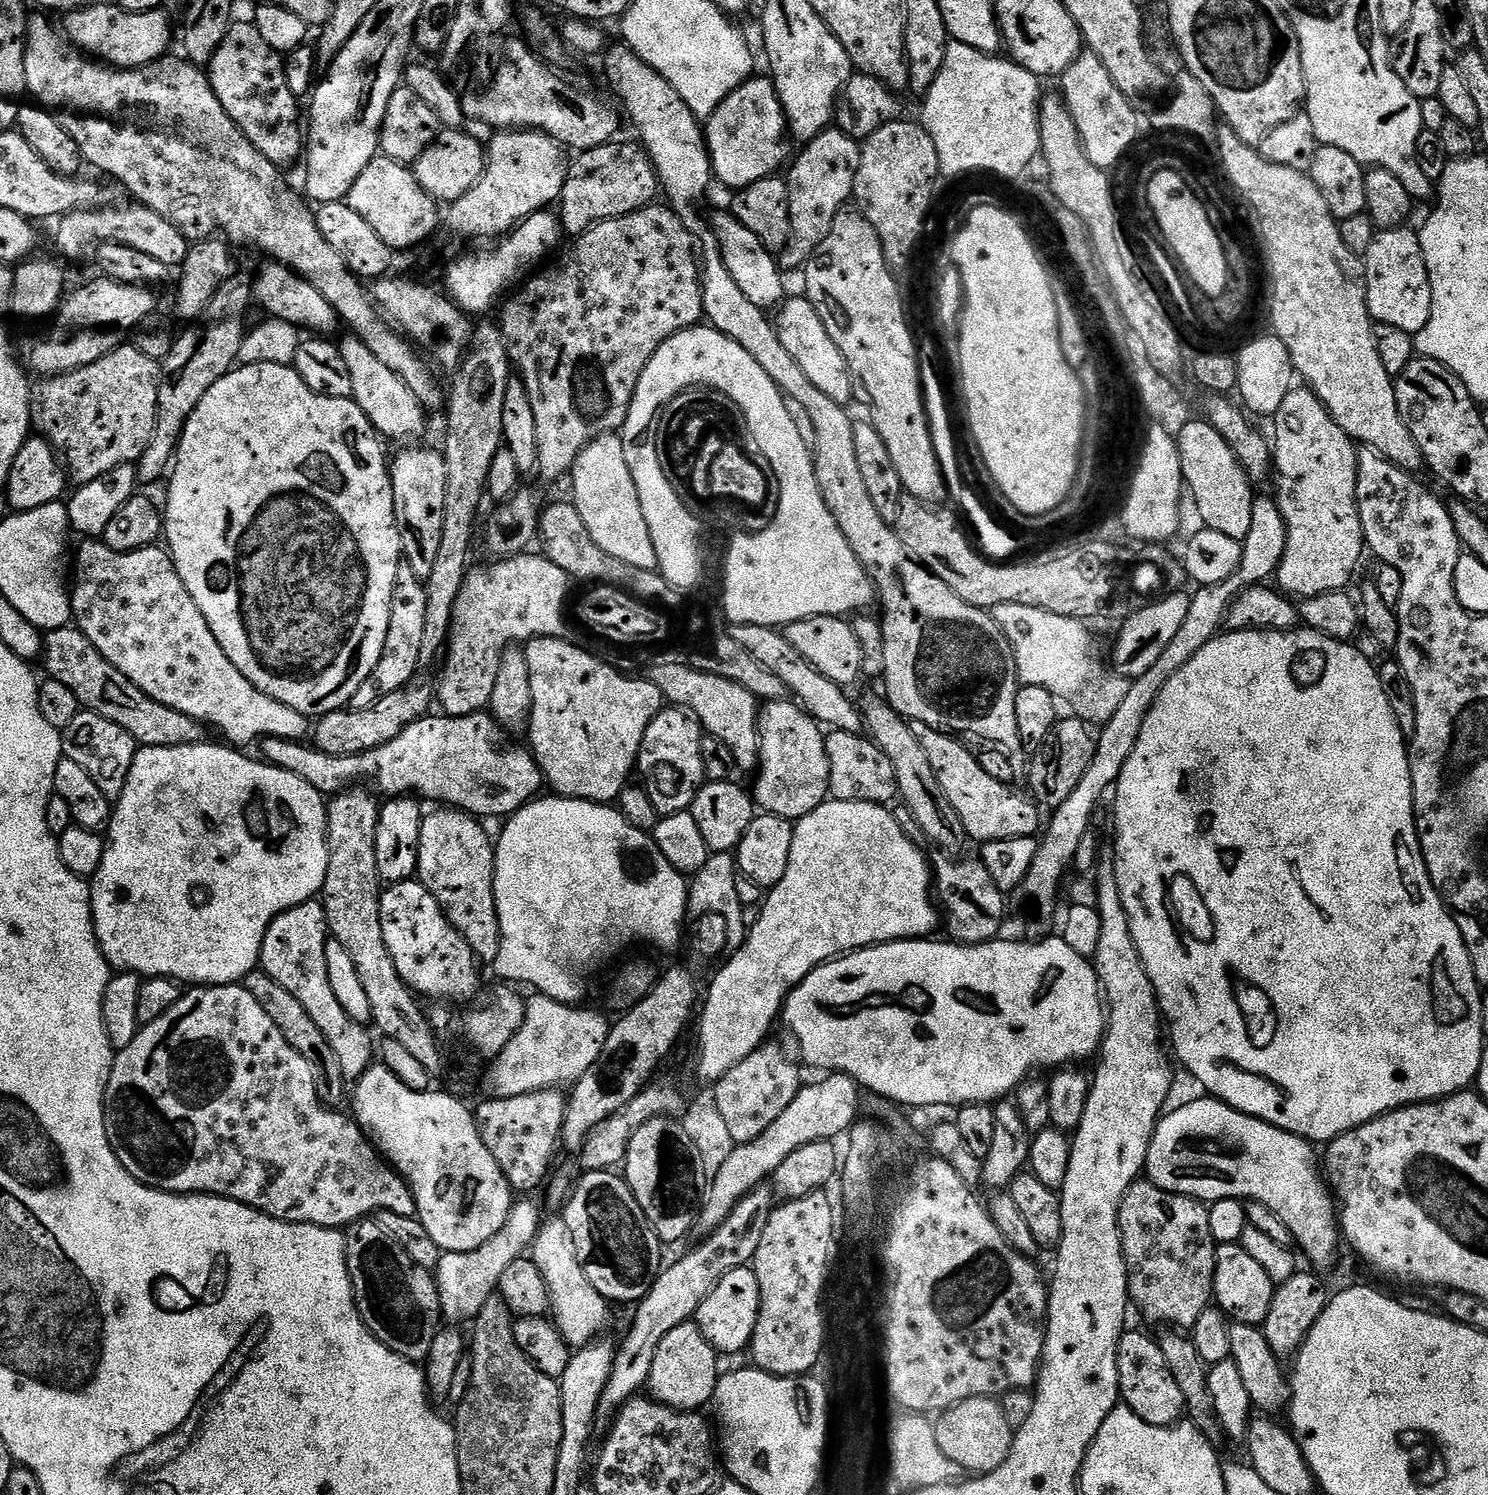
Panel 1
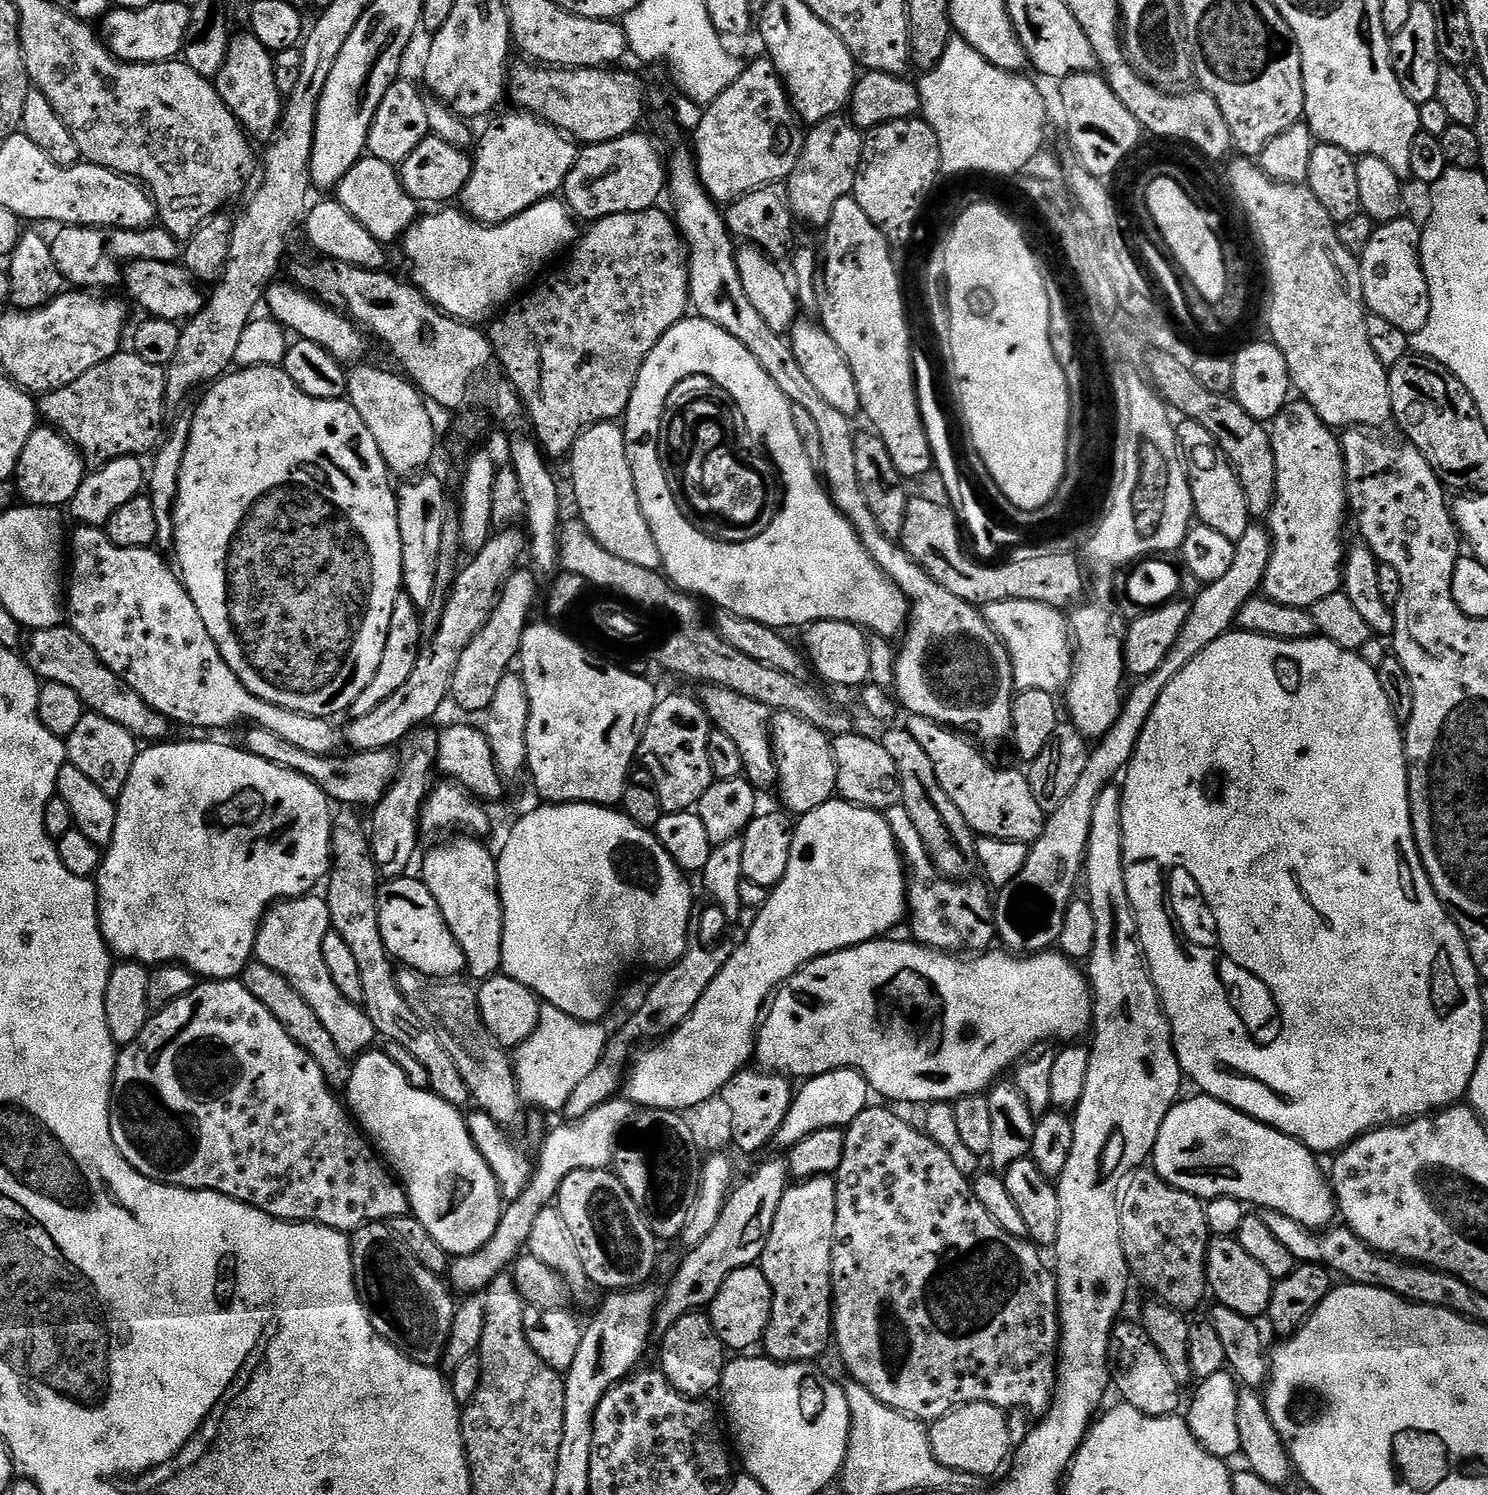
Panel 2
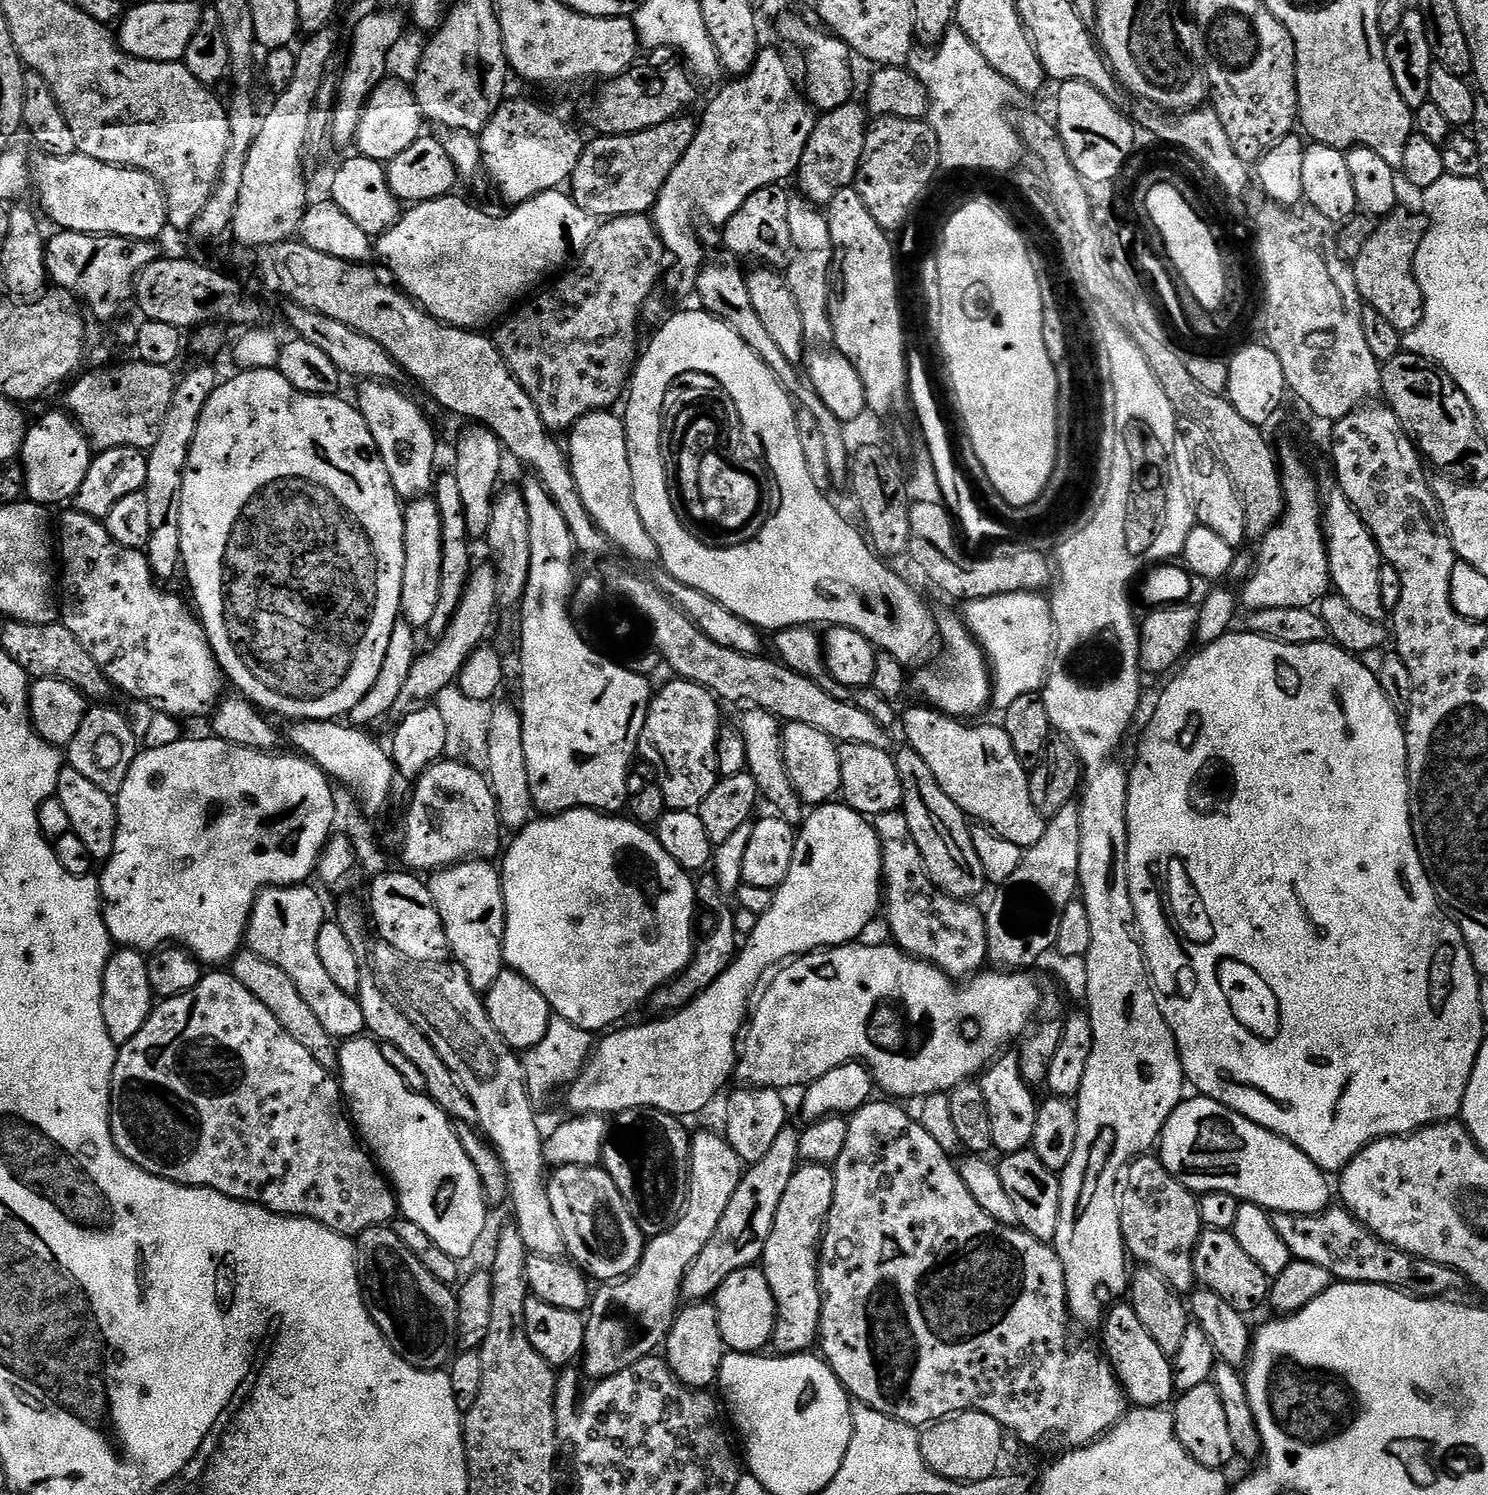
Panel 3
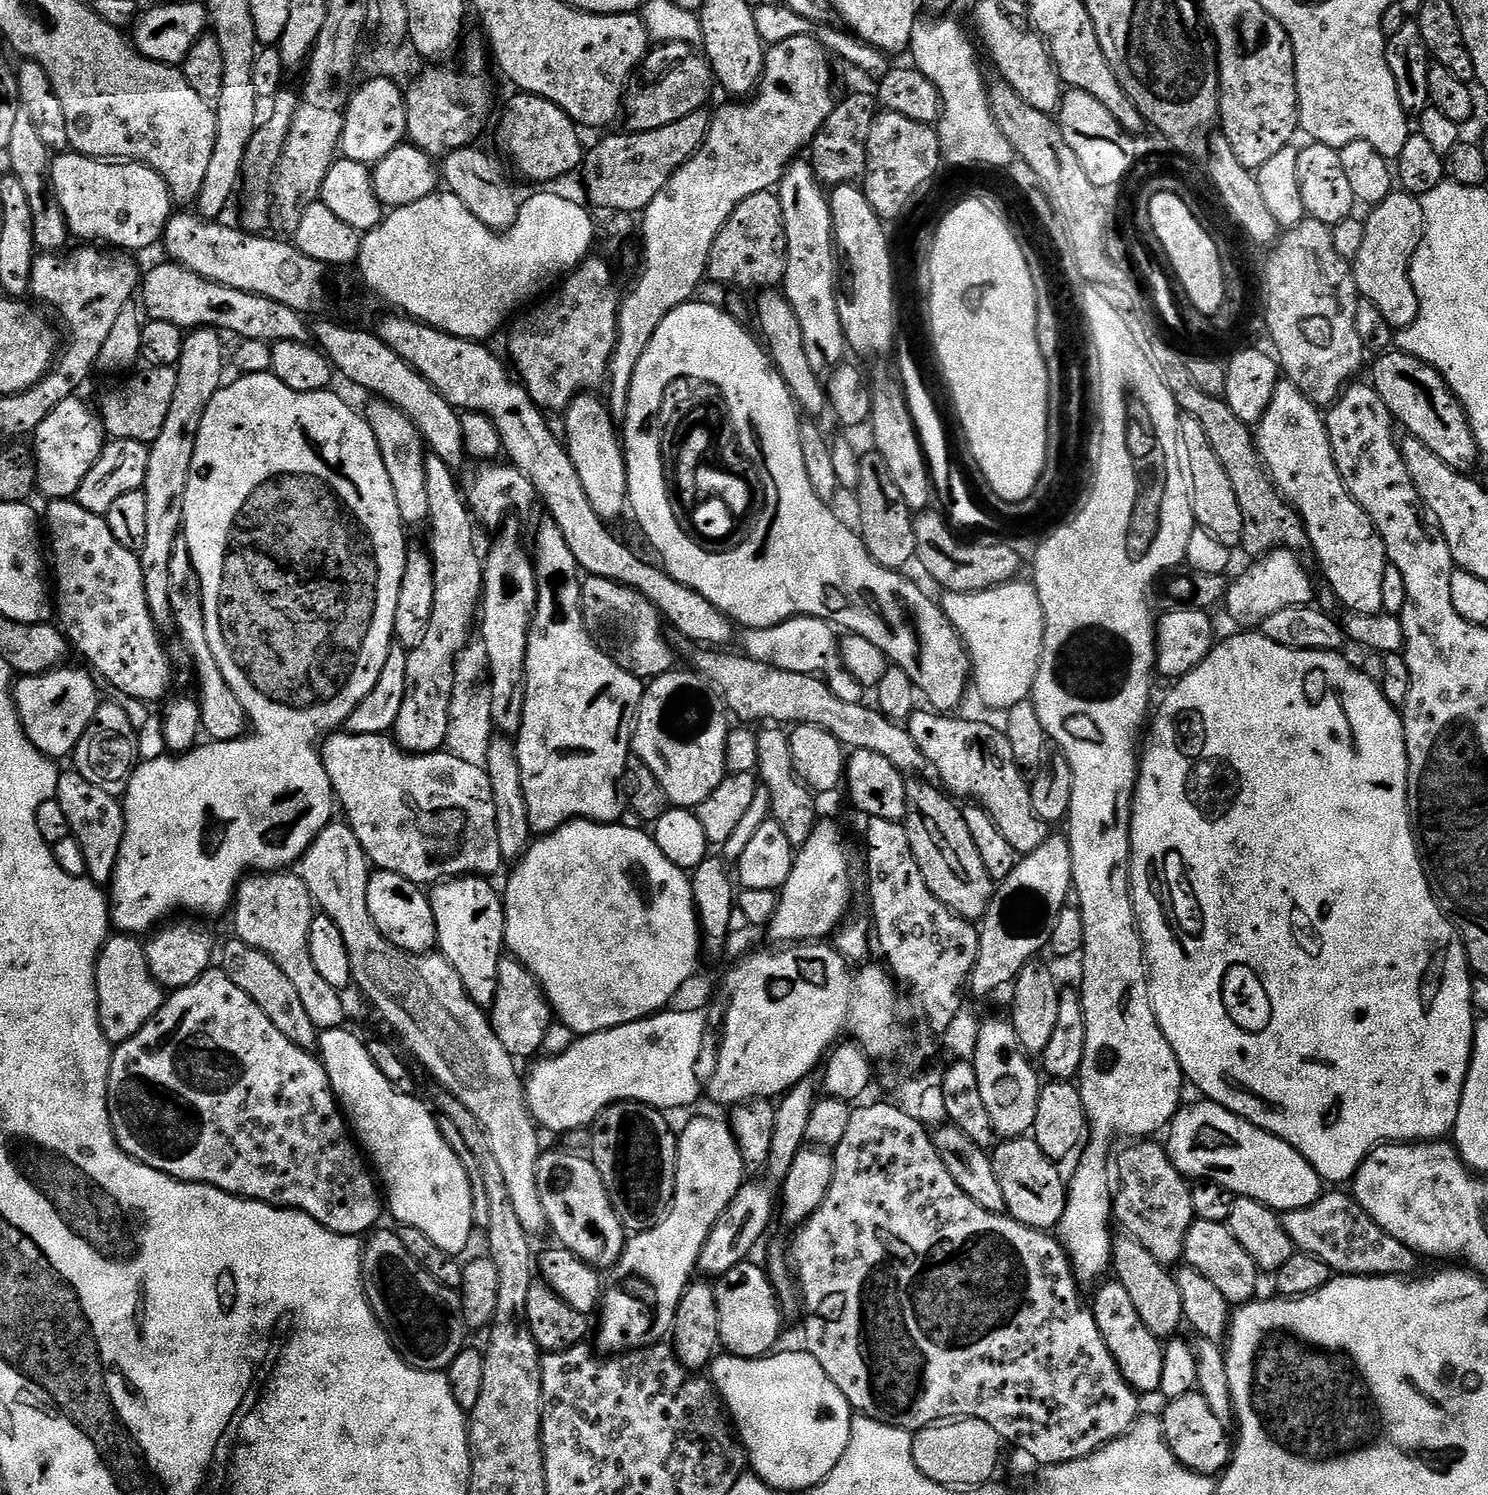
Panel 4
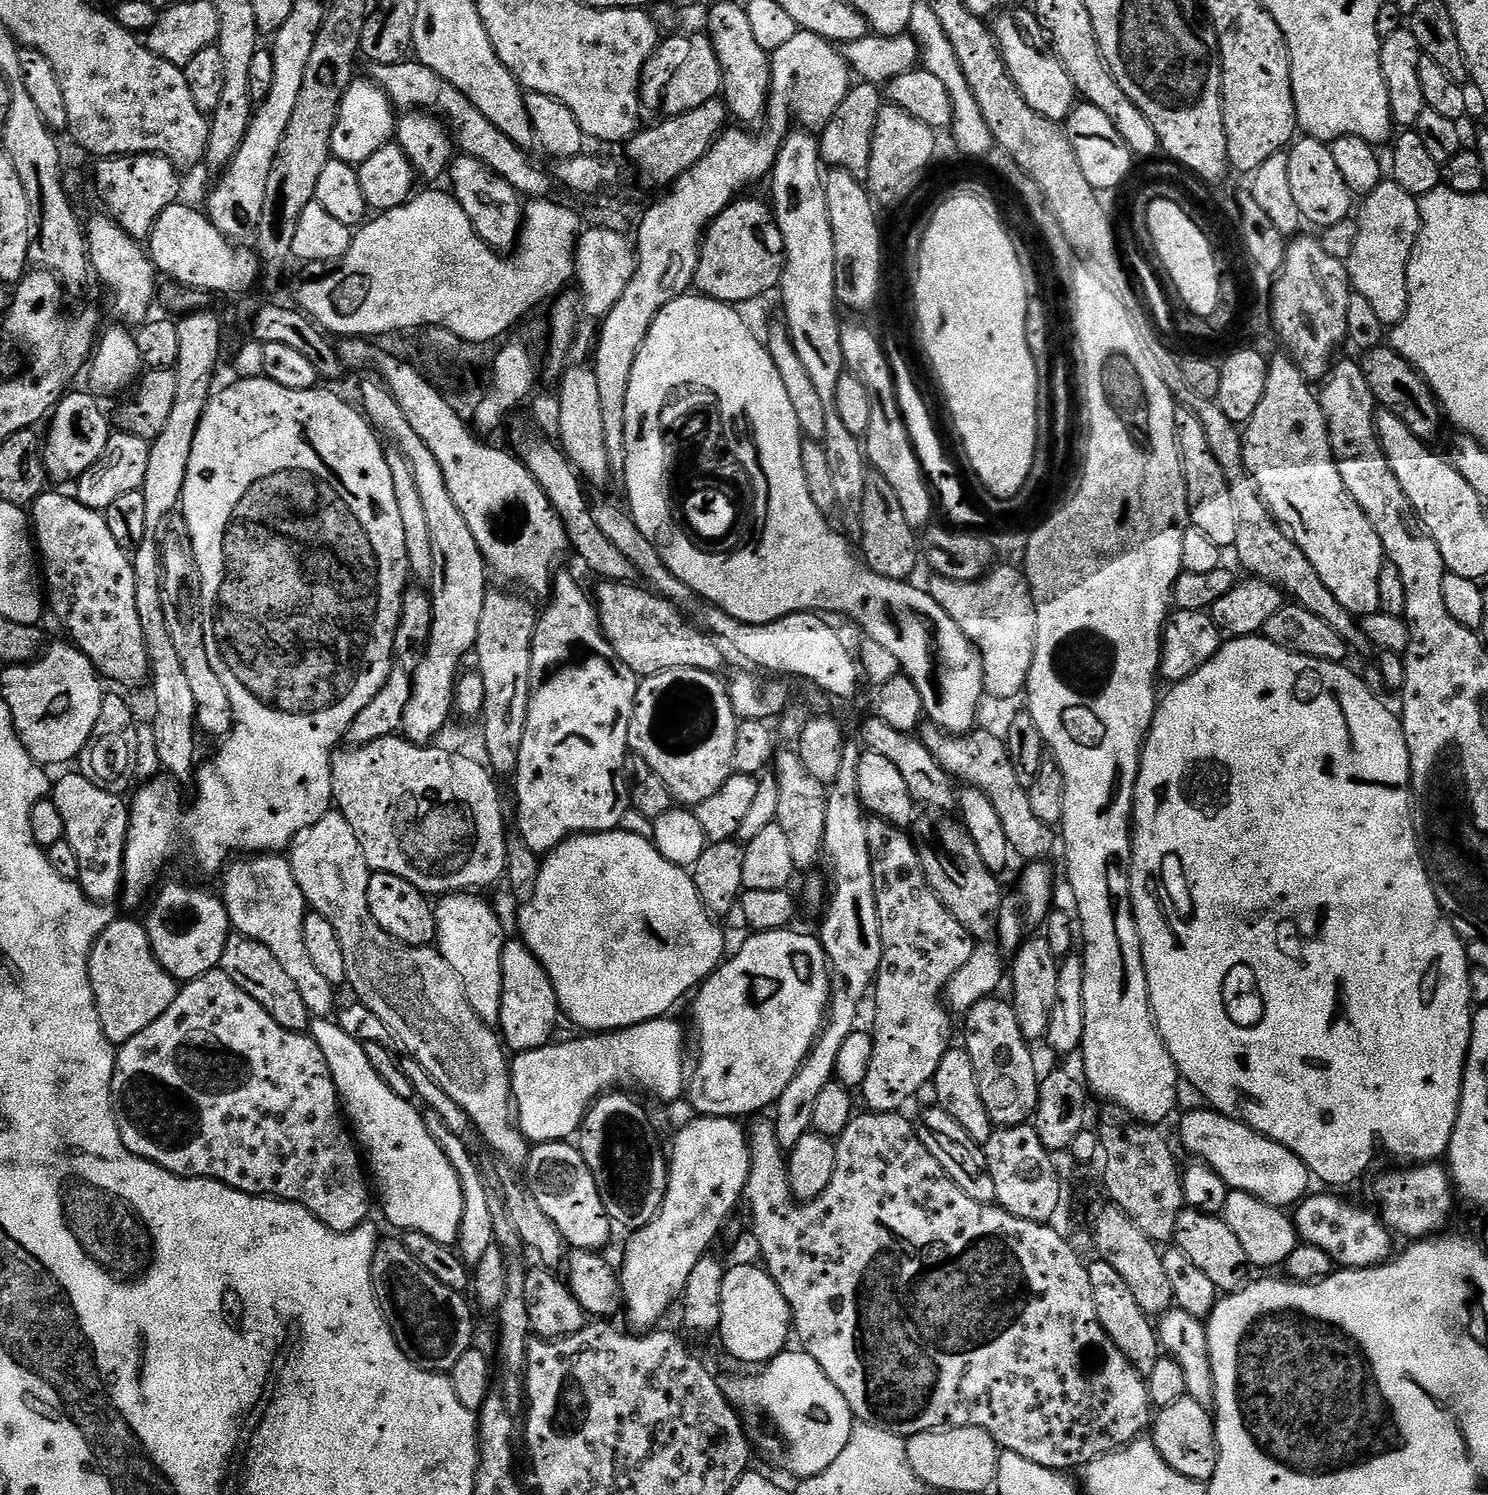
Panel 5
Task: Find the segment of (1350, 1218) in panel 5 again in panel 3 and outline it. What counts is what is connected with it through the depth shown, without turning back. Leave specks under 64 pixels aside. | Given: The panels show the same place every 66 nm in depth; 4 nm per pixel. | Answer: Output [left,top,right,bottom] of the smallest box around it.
[1272,1206,1470,1300]

